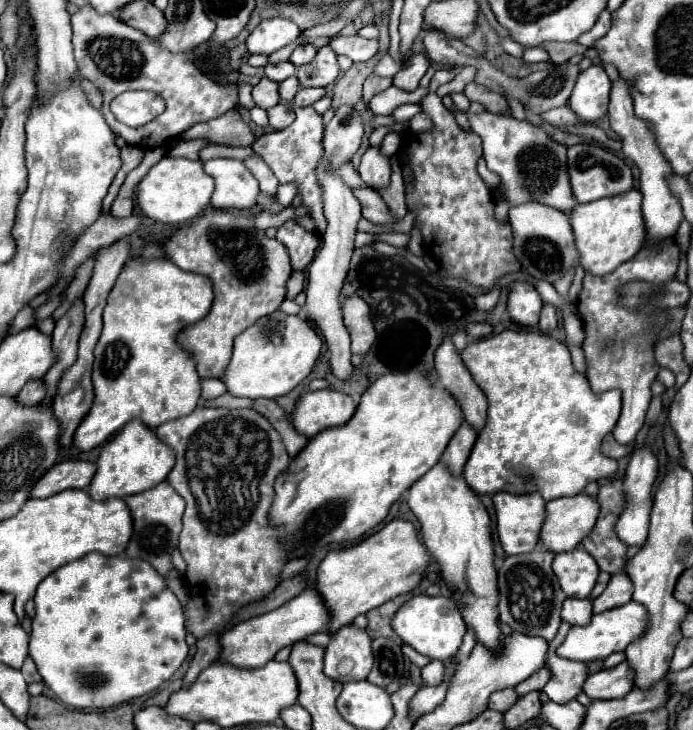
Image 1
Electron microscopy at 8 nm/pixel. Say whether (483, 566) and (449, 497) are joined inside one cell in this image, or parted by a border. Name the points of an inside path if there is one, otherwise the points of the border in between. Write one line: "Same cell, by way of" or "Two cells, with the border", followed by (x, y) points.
Same cell, by way of (481, 561)

